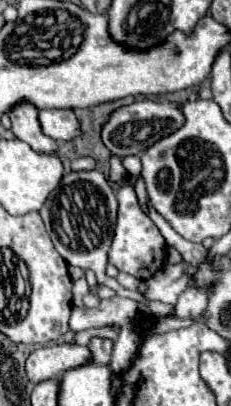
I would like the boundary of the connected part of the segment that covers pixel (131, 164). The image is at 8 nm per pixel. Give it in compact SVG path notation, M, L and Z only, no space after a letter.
M124 156L124 158L122 158L122 166L126 168L126 172L128 172L132 178L138 178L138 176L140 176L142 166L140 166L140 158L138 158L138 156Z

